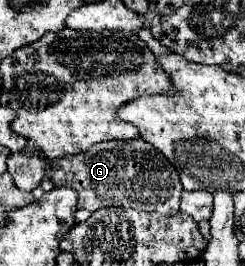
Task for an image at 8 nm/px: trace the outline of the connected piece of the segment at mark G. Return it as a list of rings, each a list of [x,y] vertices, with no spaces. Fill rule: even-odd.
[[[144,139],[102,141],[94,143],[90,151],[50,161],[50,179],[54,187],[70,187],[78,193],[78,209],[96,211],[102,207],[132,207],[154,211],[160,215],[174,215],[180,209],[182,185],[178,171]]]

